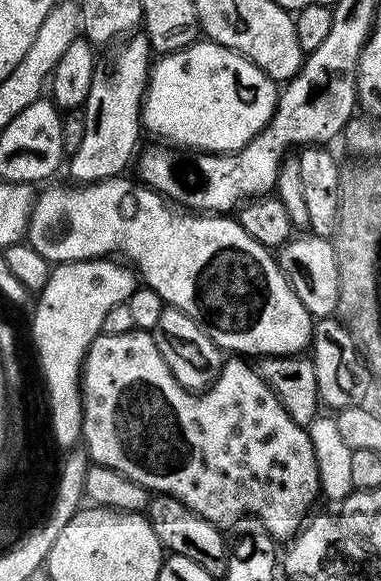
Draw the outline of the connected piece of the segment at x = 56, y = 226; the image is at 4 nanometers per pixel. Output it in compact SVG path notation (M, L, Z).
M118 175L116 177L108 177L106 181L81 183L73 187L77 189L49 189L46 193L38 192L33 203L33 213L29 217L28 246L33 248L35 252L38 252L43 259L50 263L95 261L98 259L109 259L114 255L118 258L126 257L126 259L121 259L124 259L136 270L140 280L148 288L155 290L164 299L166 306L173 306L179 311L185 312L214 341L220 350L228 351L230 349L228 351L230 354L249 355L245 353L254 353L254 358L257 359L268 356L288 357L290 355L300 354L302 351L310 348L313 340L315 319L309 314L307 307L303 307L299 295L295 295L295 291L289 286L289 281L281 273L281 268L277 265L274 254L249 235L237 219L229 215L194 215L189 211L182 212L180 208L174 207L166 198L162 197L156 189L150 189L144 183L132 185L127 178L128 176Z

